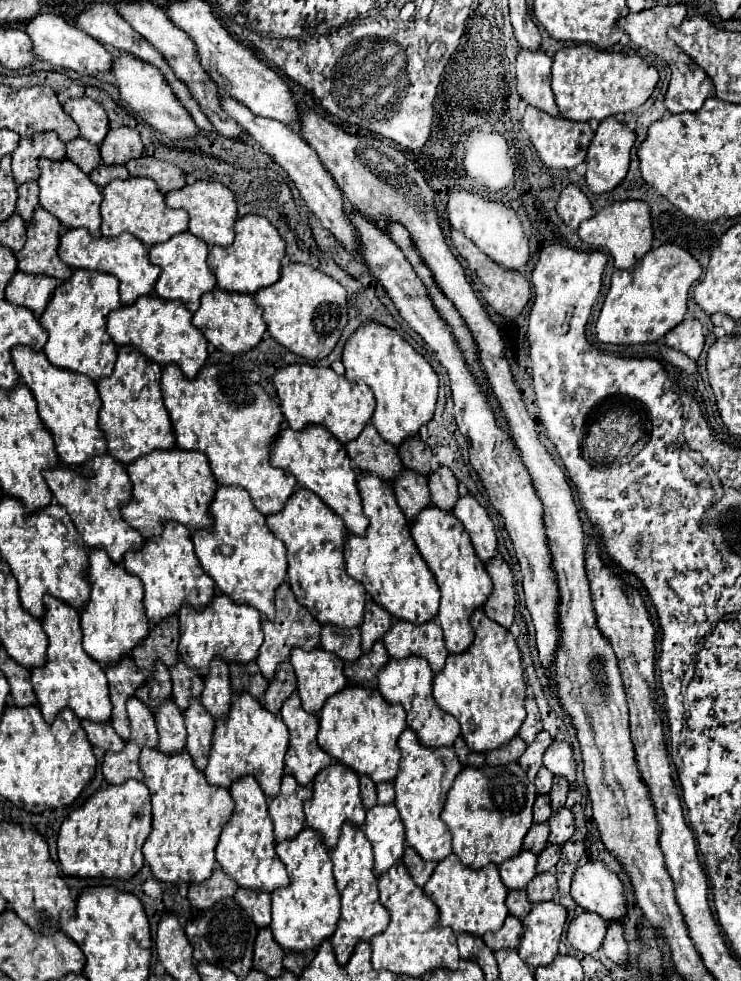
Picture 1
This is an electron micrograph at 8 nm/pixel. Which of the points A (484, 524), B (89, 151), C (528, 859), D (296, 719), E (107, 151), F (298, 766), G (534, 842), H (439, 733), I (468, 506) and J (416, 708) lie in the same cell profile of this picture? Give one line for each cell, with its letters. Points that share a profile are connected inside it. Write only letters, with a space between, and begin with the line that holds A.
A I
B
C
D F
E
G
H J

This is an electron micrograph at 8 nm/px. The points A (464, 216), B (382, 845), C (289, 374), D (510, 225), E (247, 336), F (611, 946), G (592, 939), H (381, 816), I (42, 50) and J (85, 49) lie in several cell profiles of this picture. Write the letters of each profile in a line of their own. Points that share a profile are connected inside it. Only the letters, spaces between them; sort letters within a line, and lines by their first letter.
A D
B H
C
E
F
G
I J

